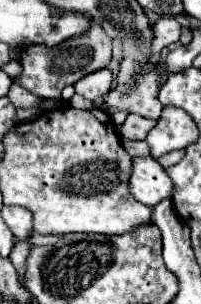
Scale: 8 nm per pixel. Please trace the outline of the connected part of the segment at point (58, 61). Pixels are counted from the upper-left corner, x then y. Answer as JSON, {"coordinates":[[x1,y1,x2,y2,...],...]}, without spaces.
{"coordinates":[[91,24,91,30,79,38,71,38,59,46,47,48,47,46,25,46,21,48,21,66,23,66,23,74,19,82,23,88,27,88,31,94,39,96,39,98,53,98,59,100,61,98,61,90,69,84,75,84,77,80,81,80,83,76,97,72,101,68,105,68,111,60,111,38,103,32,103,28,99,28,97,24]]}

